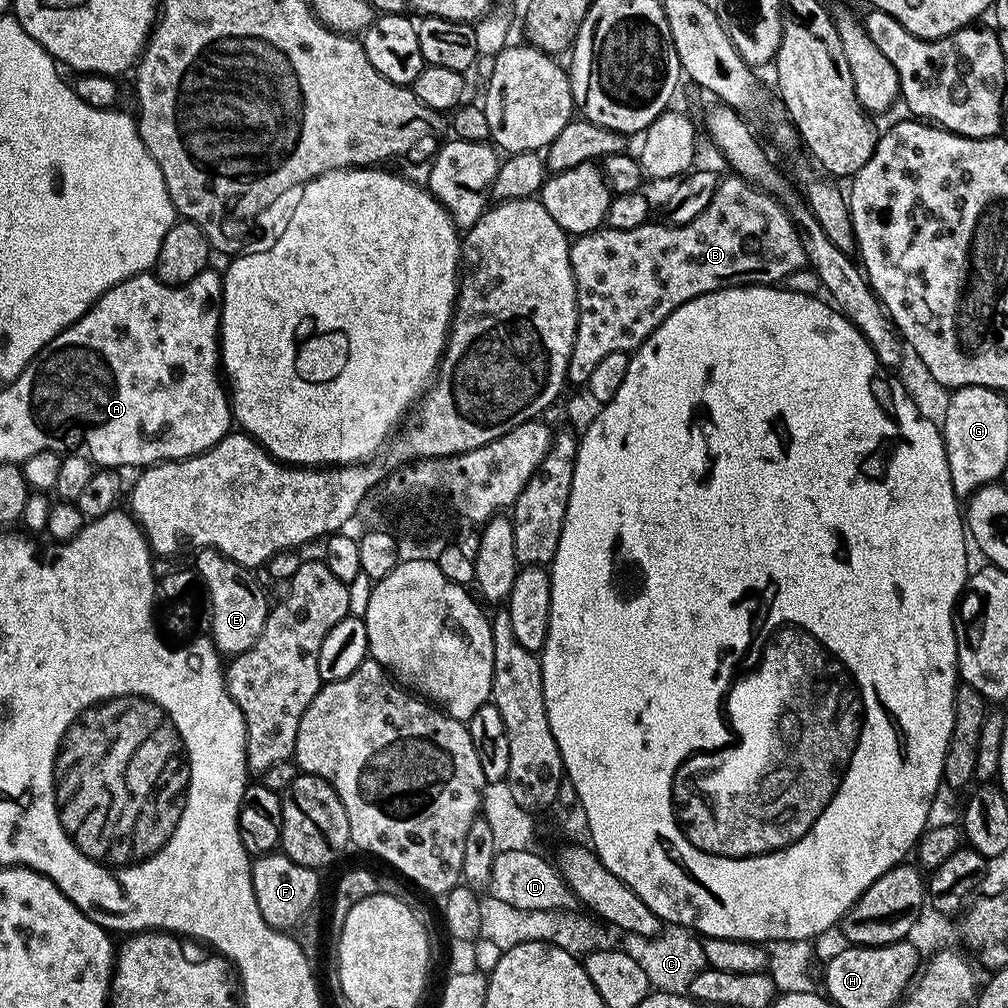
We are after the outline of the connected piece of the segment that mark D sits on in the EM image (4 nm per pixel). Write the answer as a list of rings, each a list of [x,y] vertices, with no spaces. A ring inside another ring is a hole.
[[[531,847],[524,850],[497,852],[490,870],[487,891],[490,896],[519,910],[562,911],[577,907],[578,901],[570,886],[562,878],[559,869]]]

